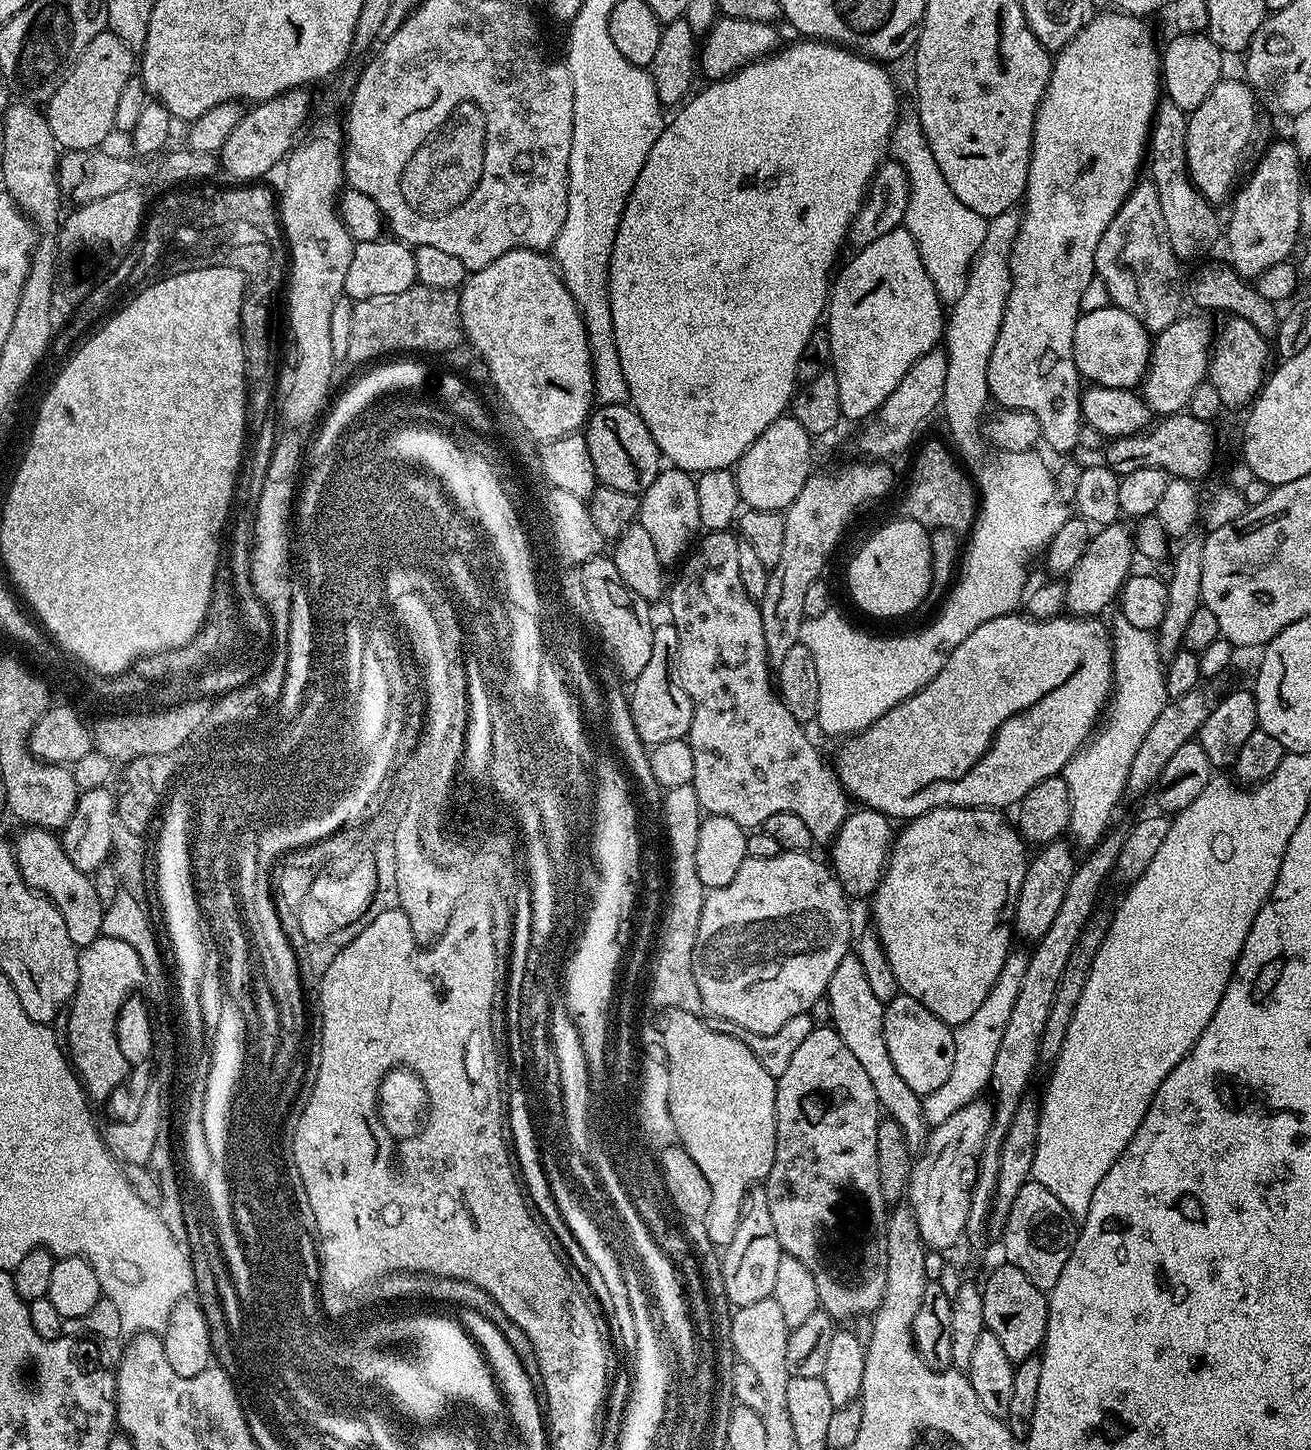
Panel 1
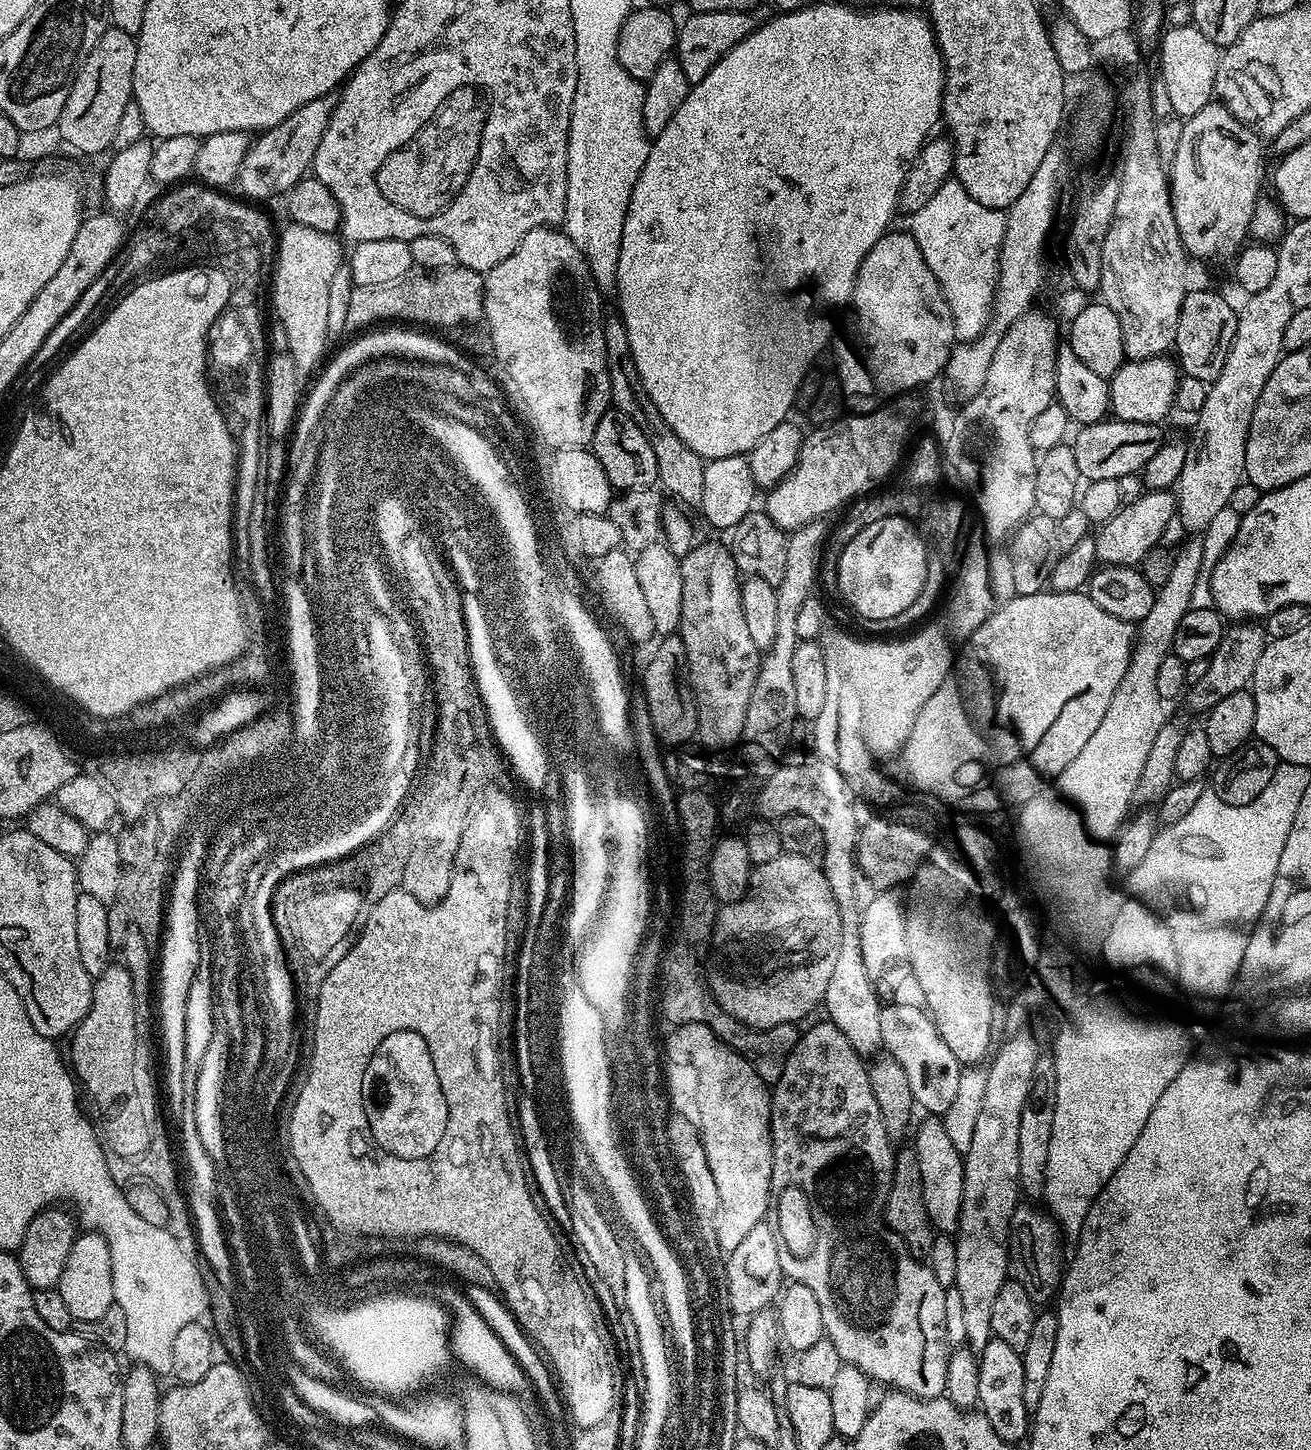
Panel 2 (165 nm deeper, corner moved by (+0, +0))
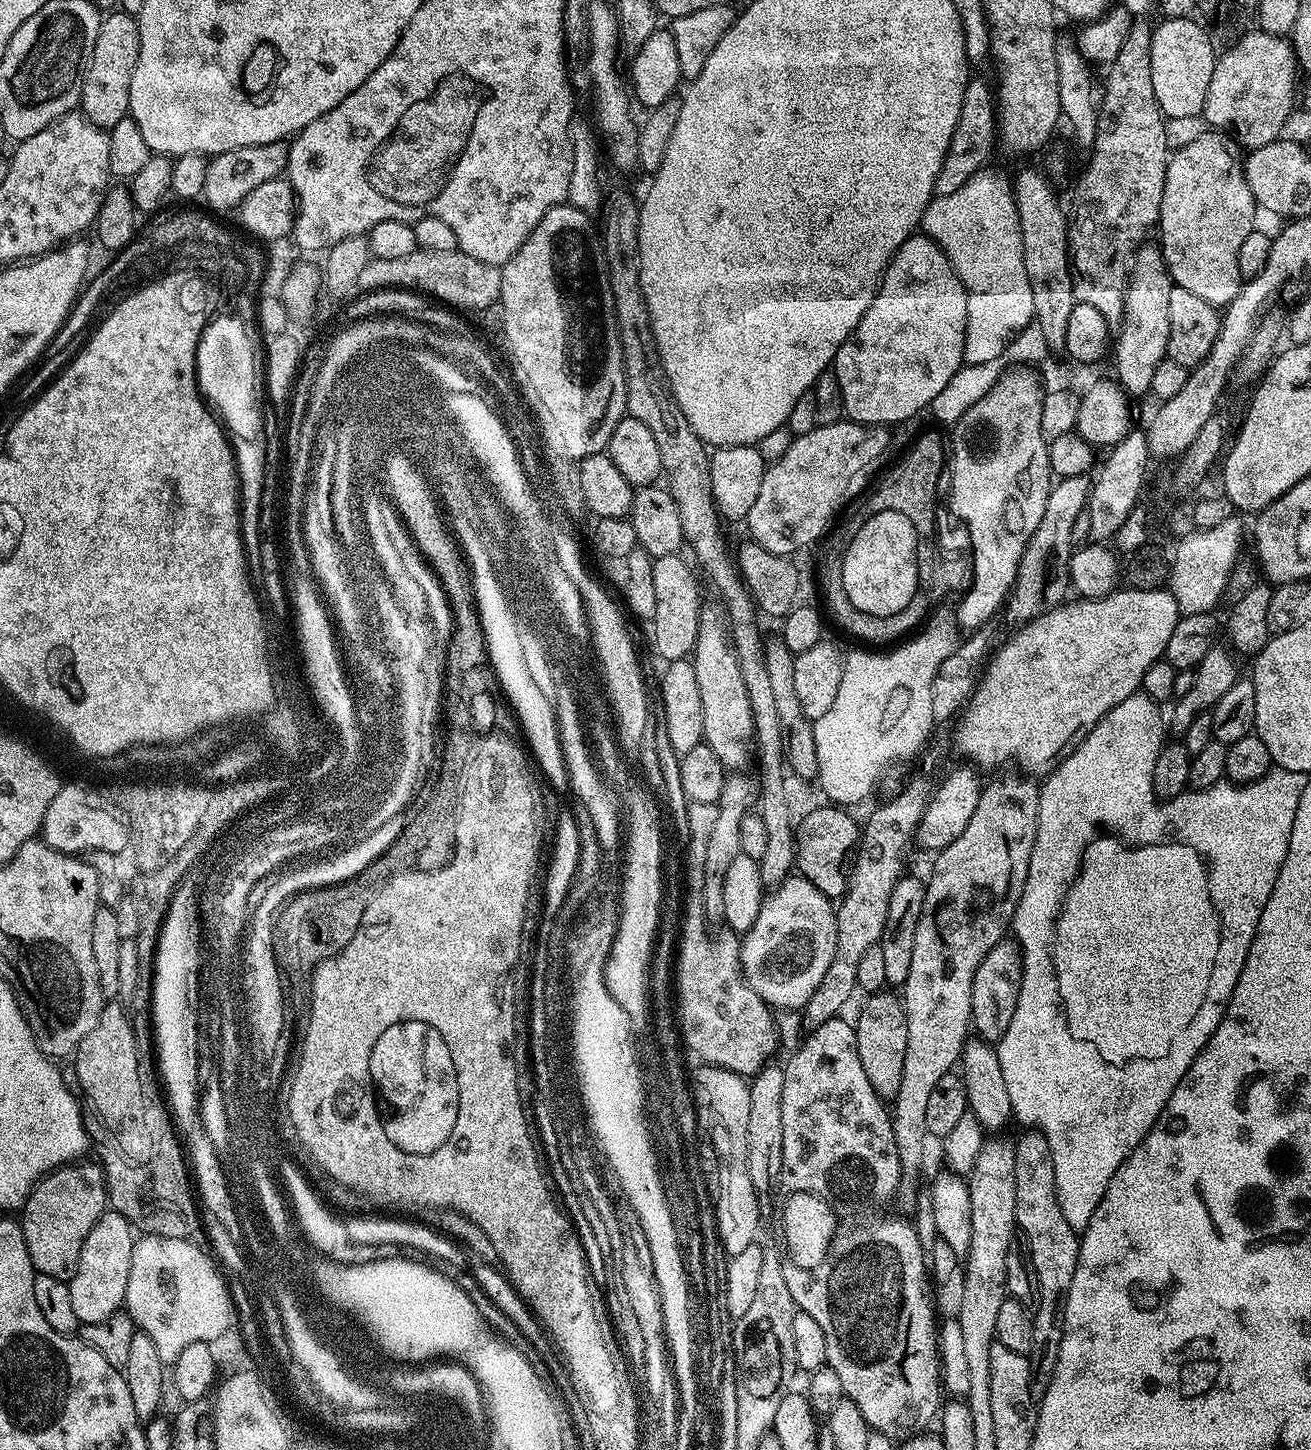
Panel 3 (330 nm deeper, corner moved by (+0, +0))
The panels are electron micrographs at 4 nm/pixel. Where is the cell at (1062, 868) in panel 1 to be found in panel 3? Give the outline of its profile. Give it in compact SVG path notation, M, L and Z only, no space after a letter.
M1012 938L999 940L990 950L990 954L986 954L982 962L978 962L978 970L974 970L974 986L970 986L970 1028L981 1041L995 1046L999 1044L1002 1034L1006 1034L1006 1026L1010 1026L1010 1018L1014 1018L1014 1006L1018 1006L1023 969L1020 946Z

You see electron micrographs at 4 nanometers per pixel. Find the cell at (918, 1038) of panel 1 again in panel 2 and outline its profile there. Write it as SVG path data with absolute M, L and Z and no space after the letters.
M916 1002L884 1004L878 1014L878 1030L882 1030L883 1051L893 1056L902 1066L902 1070L906 1070L915 1107L925 1108L933 1117L943 1117L944 1112L950 1110L954 1097L958 1095L958 1078L962 1066L958 1058L954 1058L950 1046L942 1042L942 1034L938 1034L931 1015Z

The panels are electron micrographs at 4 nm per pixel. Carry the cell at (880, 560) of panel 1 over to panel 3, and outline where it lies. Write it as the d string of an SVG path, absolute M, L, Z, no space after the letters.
M882 510L867 517L864 525L856 529L854 538L849 542L842 562L842 581L850 602L861 614L866 616L889 616L906 610L910 601L917 599L916 588L921 587L918 578L918 537L910 518L898 514L898 510Z

